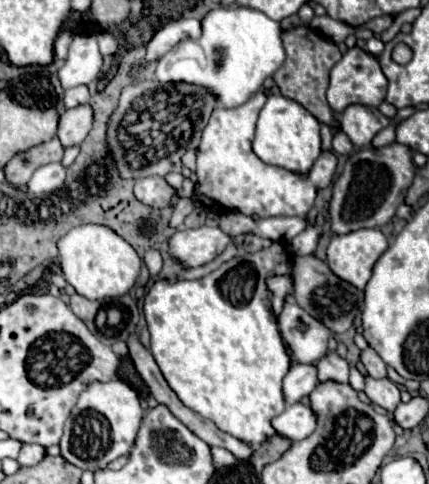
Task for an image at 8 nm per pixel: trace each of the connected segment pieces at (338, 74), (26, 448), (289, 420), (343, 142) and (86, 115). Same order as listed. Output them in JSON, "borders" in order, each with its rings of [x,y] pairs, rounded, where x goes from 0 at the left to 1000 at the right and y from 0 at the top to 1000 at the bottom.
{"borders":[[[[837,95],[809,103],[809,112],[800,112],[800,120],[772,145],[762,207],[781,231],[800,231],[814,215],[851,215],[879,223],[897,207],[897,198],[902,198],[902,161],[888,149],[883,128]]],[[[54,917],[49,938],[40,942],[49,963],[82,963],[105,942],[105,926],[91,917]]],[[[688,831],[688,835],[669,839],[650,860],[641,860],[632,868],[632,876],[641,880],[646,897],[669,901],[683,913],[692,913],[692,909],[706,909],[734,893],[739,855],[730,851],[725,839]]],[[[786,277],[786,281],[776,285],[776,310],[781,310],[786,318],[814,318],[814,314],[823,310],[823,298],[818,298],[818,289],[814,289],[804,277]]],[[[189,215],[161,223],[138,244],[138,289],[152,306],[170,298],[189,298],[217,260],[217,223],[207,215]]]]}

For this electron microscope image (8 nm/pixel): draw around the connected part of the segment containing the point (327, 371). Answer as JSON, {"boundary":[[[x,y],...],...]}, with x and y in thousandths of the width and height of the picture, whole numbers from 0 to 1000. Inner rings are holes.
{"boundary":[[[767,727],[758,731],[744,752],[744,789],[758,785],[781,785],[781,789],[809,789],[814,785],[814,748],[790,736],[786,727]]]}

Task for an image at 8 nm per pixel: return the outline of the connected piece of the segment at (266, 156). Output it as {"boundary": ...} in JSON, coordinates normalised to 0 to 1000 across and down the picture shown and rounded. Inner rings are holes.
{"boundary":[[[632,194],[613,227],[604,231],[590,310],[613,335],[632,343],[716,360],[748,318],[744,260],[748,260],[744,248],[730,236],[720,236],[706,219],[697,219],[688,207],[674,207],[655,194]]]}

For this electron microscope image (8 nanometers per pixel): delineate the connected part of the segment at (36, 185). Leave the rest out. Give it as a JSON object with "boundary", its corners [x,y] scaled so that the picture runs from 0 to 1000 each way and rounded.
{"boundary":[[[119,335],[96,343],[91,351],[82,351],[82,360],[72,364],[63,393],[72,393],[72,401],[119,401],[128,393],[138,393],[138,384],[147,384],[156,364],[156,347],[142,335]]]}

